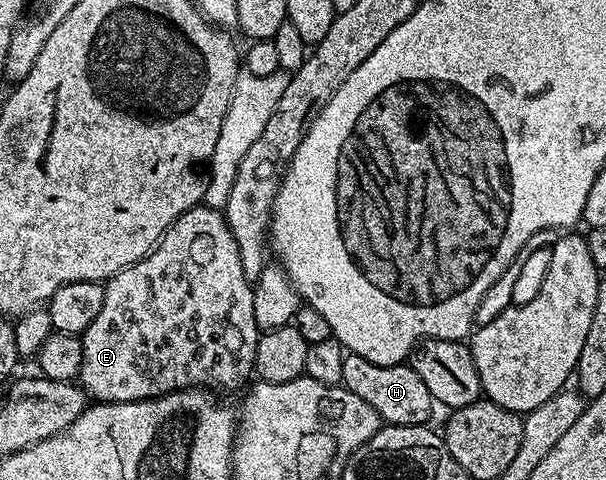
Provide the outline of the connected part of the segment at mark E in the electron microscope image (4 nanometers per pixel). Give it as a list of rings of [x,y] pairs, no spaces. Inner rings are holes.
[[[198,205],[192,207],[187,213],[183,213],[166,229],[165,236],[148,255],[142,257],[135,265],[111,276],[104,284],[104,288],[103,309],[99,309],[95,321],[91,321],[91,325],[87,325],[87,329],[79,336],[83,349],[79,386],[90,400],[98,403],[130,403],[144,399],[157,399],[161,395],[172,391],[182,391],[188,387],[204,387],[222,393],[221,391],[233,391],[236,387],[244,388],[250,382],[255,371],[255,349],[259,338],[255,325],[253,283],[243,273],[239,245],[235,245],[235,237],[227,225],[224,214],[218,208]]]

